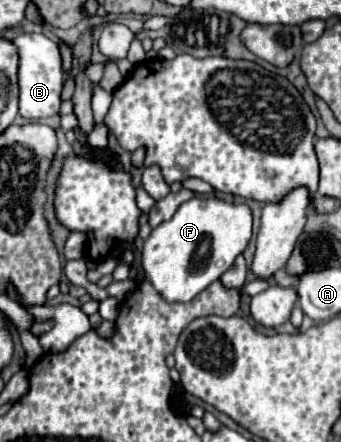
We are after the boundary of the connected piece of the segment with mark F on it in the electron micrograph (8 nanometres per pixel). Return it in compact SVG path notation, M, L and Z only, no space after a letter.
M213 195L193 197L185 201L169 221L161 223L145 239L143 263L141 263L141 267L145 269L145 279L151 281L151 285L165 301L191 301L197 293L201 293L213 281L217 281L233 265L237 255L245 253L251 239L251 229L253 229L253 217L251 209L245 203L227 203Z

